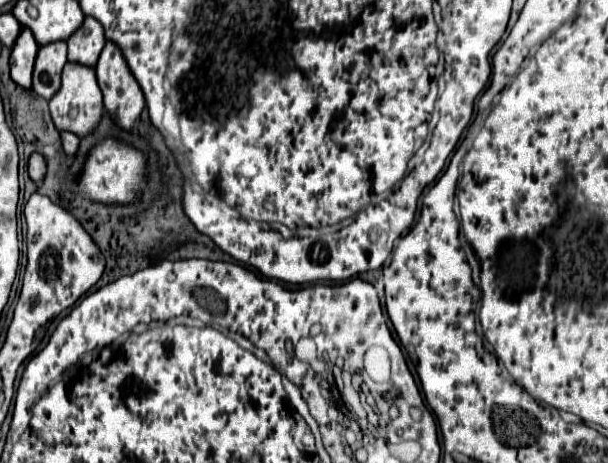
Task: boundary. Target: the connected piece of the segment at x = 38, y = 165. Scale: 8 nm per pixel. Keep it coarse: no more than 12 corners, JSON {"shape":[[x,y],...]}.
{"shape":[[34,152],[28,160],[28,174],[36,184],[46,174],[42,154]]}

